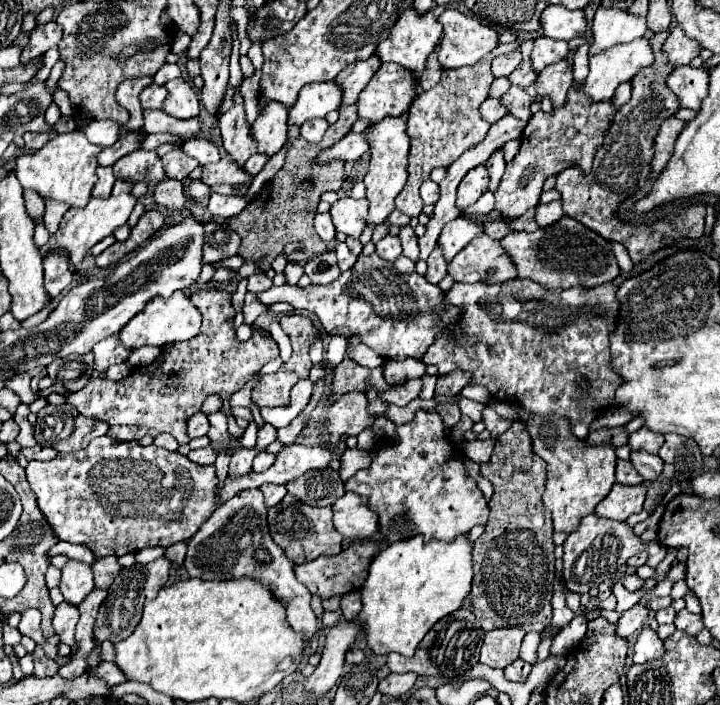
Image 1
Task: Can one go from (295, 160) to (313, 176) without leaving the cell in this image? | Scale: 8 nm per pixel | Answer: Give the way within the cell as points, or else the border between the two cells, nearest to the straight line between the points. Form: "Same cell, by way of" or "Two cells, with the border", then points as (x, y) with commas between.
Same cell, by way of (305, 168)

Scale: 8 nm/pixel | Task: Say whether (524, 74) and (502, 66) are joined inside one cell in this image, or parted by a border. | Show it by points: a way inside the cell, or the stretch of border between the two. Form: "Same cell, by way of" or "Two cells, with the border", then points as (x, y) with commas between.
Two cells, with the border (509, 77), (510, 74), (514, 72), (514, 70), (516, 70), (516, 68), (518, 68), (518, 66), (522, 63), (522, 53), (519, 49)

